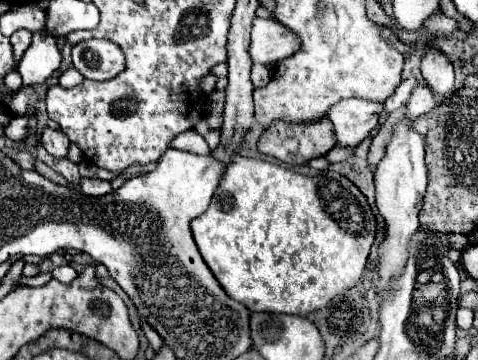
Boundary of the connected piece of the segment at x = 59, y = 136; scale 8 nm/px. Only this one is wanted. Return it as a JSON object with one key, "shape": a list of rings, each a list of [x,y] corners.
{"shape":[[[49,126],[43,128],[43,134],[41,134],[41,144],[45,146],[45,150],[49,154],[53,154],[55,158],[63,158],[67,154],[67,146],[69,146],[69,140],[63,132],[59,130],[53,130]]]}

